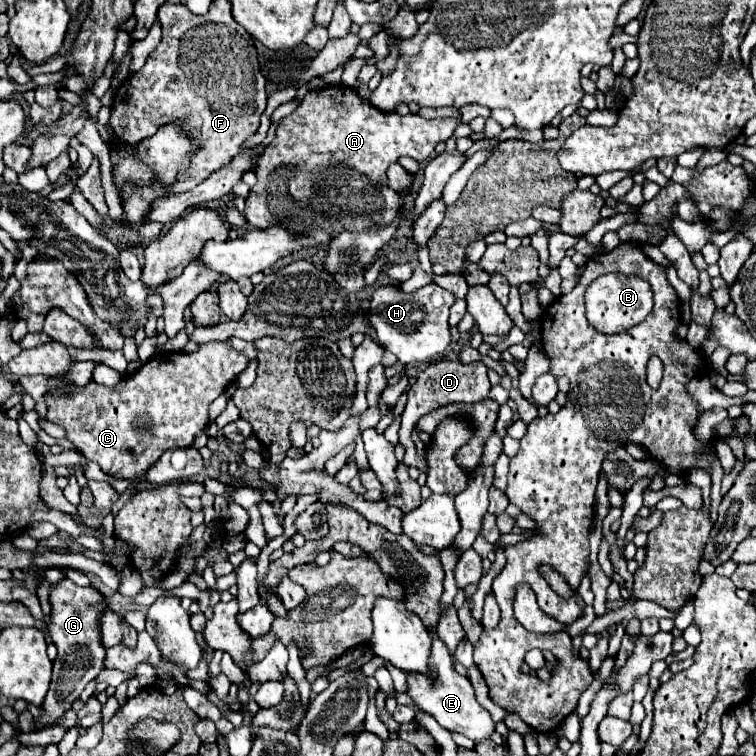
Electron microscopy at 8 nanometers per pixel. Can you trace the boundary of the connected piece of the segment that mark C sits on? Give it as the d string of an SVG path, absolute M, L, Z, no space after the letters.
M210 341L202 345L196 353L164 353L144 364L142 368L127 375L114 387L102 387L90 381L86 387L72 387L72 397L48 397L48 415L50 423L62 425L66 437L74 447L86 457L96 461L102 471L114 479L136 481L140 479L164 451L174 447L190 447L196 433L204 431L208 425L208 405L224 393L224 389L234 383L240 373L246 371L250 359L238 353L234 347L222 341Z

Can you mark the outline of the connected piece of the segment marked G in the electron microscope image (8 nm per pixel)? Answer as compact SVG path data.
M64 579L52 587L50 603L52 623L48 625L48 633L54 645L58 647L58 657L54 661L50 689L42 703L44 713L34 719L36 731L56 723L68 709L72 709L72 703L80 699L80 693L86 687L86 683L96 679L98 673L104 669L106 655L106 649L100 643L100 627L96 627L96 619L102 615L102 611L108 609L108 605L106 599L94 587L78 587L70 579Z

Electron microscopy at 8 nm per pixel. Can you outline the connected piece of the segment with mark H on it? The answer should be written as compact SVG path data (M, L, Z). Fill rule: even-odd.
M430 283L412 293L398 291L394 287L380 287L374 293L374 329L386 351L392 351L400 363L424 363L428 359L444 355L452 343L448 315L456 301L454 293Z

